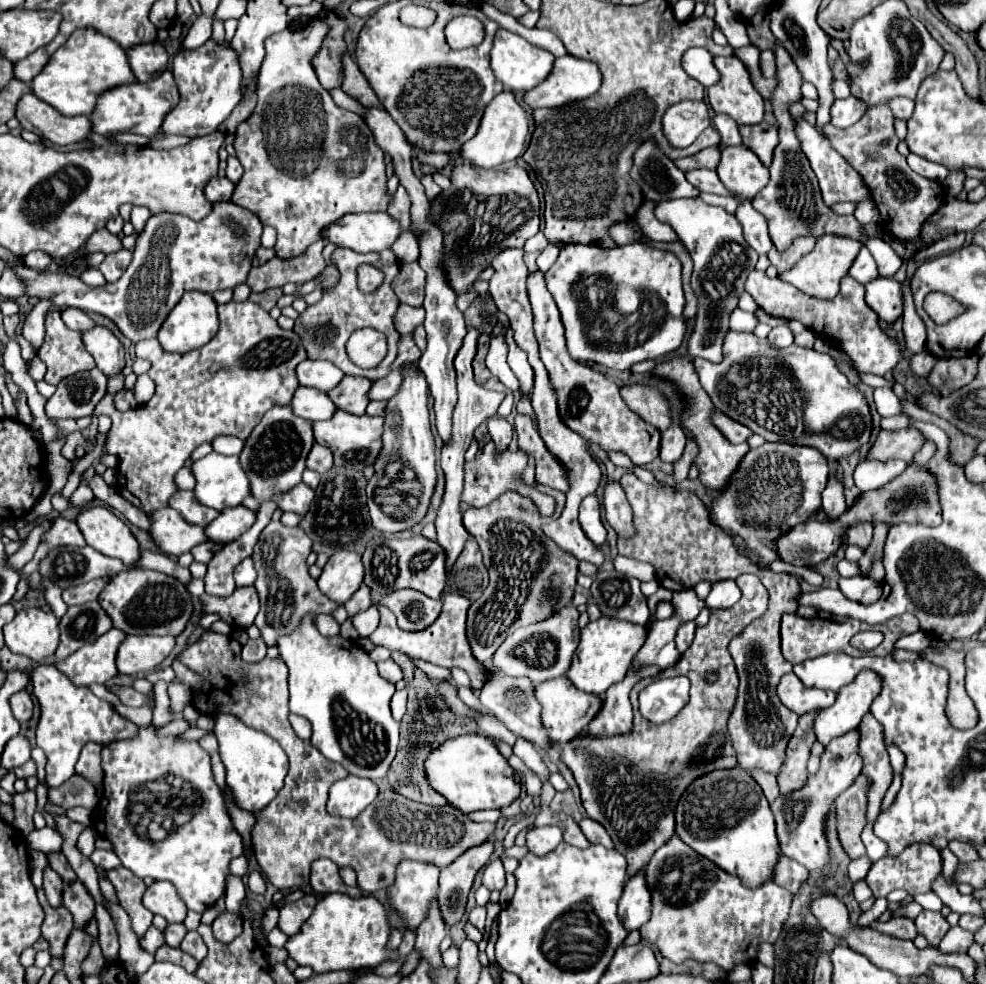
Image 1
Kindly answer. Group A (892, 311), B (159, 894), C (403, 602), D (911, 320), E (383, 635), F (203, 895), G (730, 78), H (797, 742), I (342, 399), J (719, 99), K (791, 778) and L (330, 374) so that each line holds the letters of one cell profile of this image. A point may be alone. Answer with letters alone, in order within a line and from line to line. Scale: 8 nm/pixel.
A
B
C
D
E
F
G J
H K
I
L

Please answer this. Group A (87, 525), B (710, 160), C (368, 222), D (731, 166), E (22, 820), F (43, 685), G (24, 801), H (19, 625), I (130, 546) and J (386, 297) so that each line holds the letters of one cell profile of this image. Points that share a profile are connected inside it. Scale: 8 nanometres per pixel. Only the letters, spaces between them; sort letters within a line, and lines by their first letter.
A I
B
C
D
E G
F
H
J

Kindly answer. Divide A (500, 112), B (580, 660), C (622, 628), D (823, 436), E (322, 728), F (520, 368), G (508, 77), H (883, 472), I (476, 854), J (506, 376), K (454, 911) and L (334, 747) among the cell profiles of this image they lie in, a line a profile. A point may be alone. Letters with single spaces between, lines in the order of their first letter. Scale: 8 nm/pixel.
A
B C
D
E L
F
G
H
I K
J

